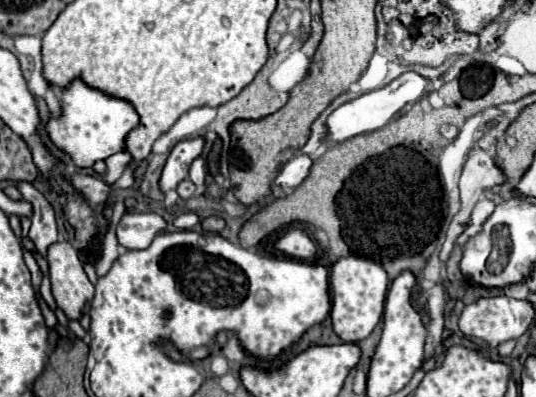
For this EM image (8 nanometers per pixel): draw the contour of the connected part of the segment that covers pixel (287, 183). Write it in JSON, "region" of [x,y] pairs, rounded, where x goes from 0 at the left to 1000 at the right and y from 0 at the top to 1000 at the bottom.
{"region":[[[554,385],[550,395],[543,395],[543,401],[528,416],[528,426],[521,431],[521,441],[513,446],[513,466],[521,466],[521,471],[532,476],[532,481],[535,481],[535,471],[543,471],[543,476],[554,471],[554,466],[573,446],[580,416],[584,416],[584,406],[580,406],[573,390]]]}

